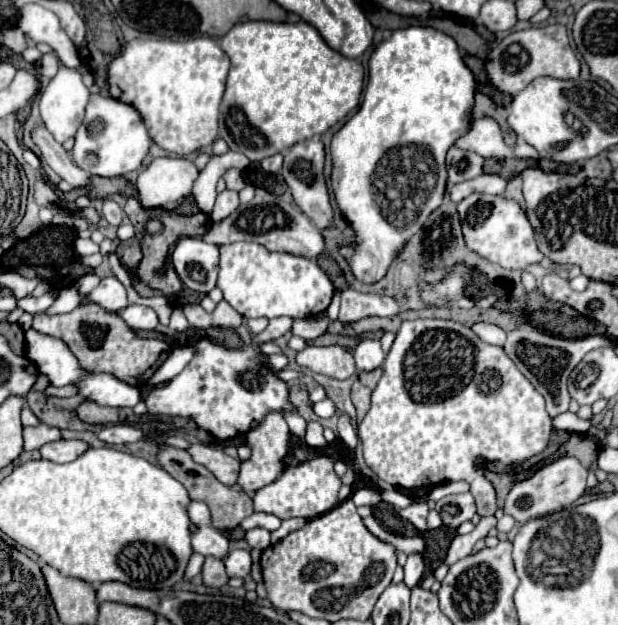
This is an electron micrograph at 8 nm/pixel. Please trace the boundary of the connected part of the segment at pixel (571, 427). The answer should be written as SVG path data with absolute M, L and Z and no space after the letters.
M565 412L557 418L553 418L553 426L557 430L567 430L567 432L587 432L593 426L593 422L591 420L581 420L573 412Z

